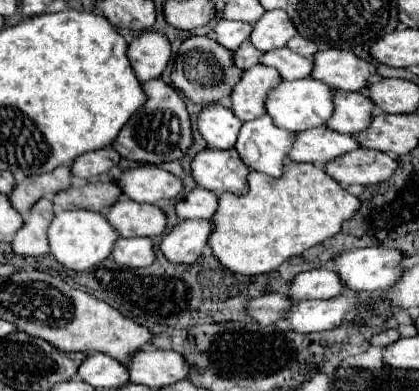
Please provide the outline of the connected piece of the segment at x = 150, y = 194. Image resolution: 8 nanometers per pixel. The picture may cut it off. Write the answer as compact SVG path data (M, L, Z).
M139 165L135 169L123 171L117 179L123 193L139 203L157 203L161 199L175 199L183 193L183 181L173 173L155 167L155 165Z

